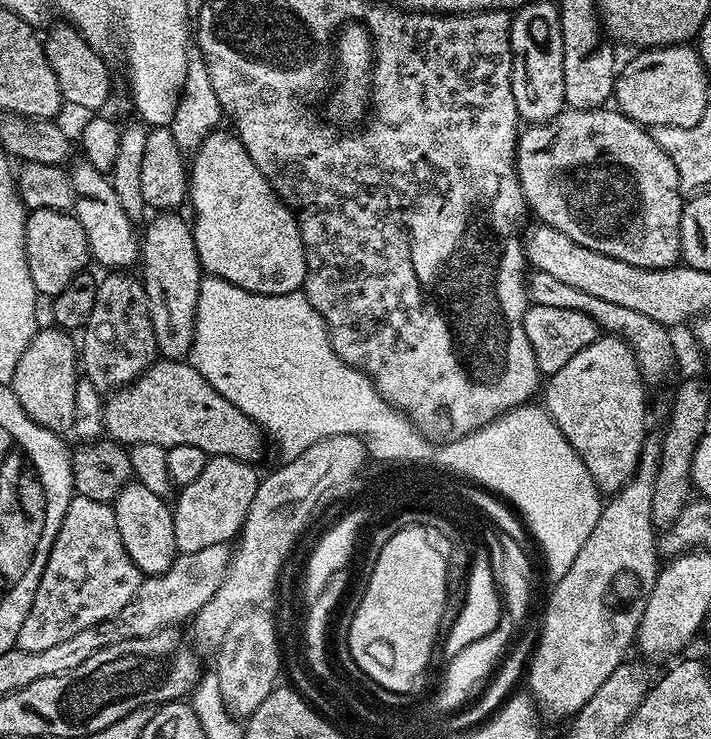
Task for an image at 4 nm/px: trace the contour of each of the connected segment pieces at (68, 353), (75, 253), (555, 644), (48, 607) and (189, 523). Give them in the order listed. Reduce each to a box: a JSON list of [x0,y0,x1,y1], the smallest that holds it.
[[12,326,78,434],[24,209,90,298],[526,435,664,720],[16,495,142,650],[172,456,261,553]]

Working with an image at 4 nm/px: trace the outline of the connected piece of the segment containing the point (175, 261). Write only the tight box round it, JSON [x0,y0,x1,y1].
[139,210,202,360]

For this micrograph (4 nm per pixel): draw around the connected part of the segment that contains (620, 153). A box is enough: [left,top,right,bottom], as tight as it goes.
[516,106,686,268]

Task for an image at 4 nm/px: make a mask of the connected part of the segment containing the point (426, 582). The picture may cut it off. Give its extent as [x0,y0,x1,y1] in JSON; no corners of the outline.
[347,527,449,693]

